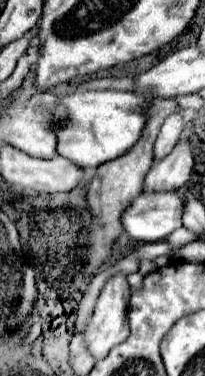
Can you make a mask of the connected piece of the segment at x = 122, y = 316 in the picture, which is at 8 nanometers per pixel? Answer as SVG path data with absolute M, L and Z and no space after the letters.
M116 272L108 278L108 282L104 284L104 288L100 290L100 296L96 300L96 308L94 314L90 318L90 324L84 332L88 350L92 352L92 356L96 360L102 360L114 346L118 346L120 342L124 342L130 334L130 326L128 326L128 302L130 302L130 286L128 286L128 274L126 272Z

